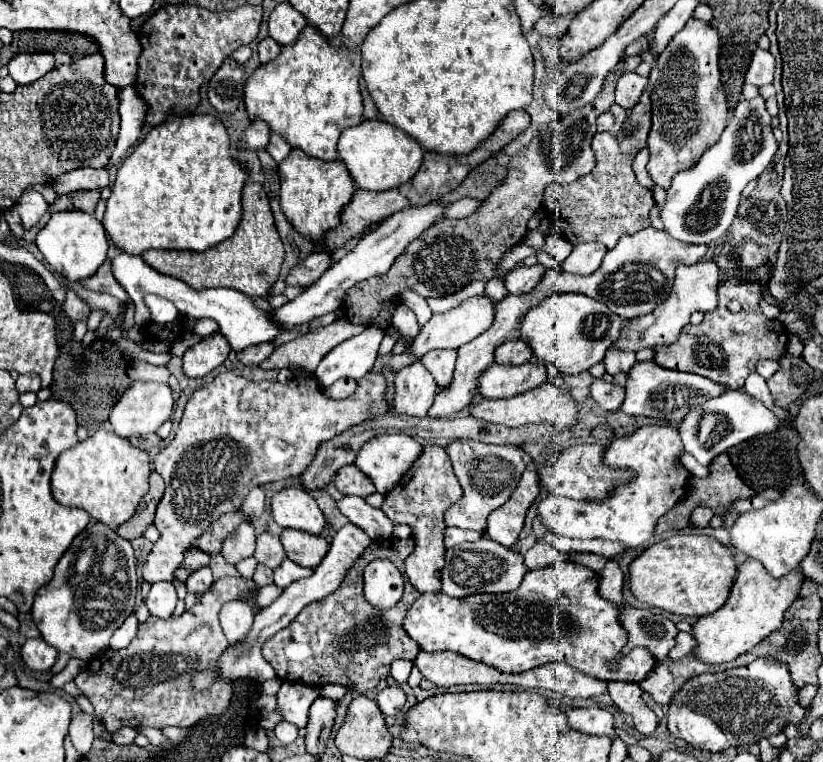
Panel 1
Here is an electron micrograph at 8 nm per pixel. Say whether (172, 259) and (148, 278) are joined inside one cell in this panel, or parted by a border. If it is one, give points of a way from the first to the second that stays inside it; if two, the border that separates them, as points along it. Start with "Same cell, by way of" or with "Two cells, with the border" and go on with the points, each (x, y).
Two cells, with the border (142, 255), (143, 260), (151, 268), (157, 270), (157, 272), (183, 280), (185, 284), (188, 284), (195, 290), (232, 288), (244, 294)

